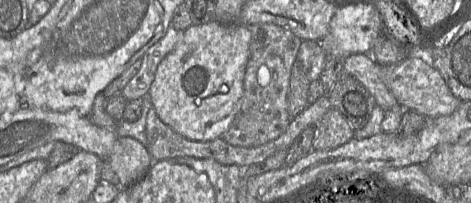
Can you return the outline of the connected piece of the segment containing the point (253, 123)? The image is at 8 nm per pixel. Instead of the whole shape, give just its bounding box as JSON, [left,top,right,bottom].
[222,23,302,147]

